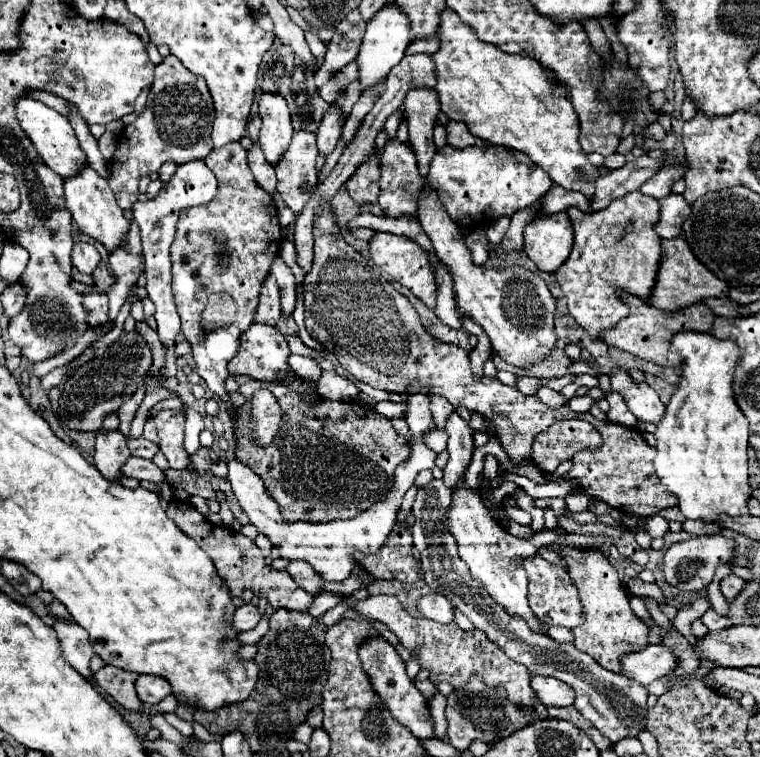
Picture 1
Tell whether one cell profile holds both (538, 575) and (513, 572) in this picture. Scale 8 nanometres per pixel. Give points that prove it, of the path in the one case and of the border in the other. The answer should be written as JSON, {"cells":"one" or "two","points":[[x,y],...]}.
{"cells":"two","points":[[537,554],[524,558],[521,563],[528,577],[529,607],[531,607],[531,611],[542,623]]}

